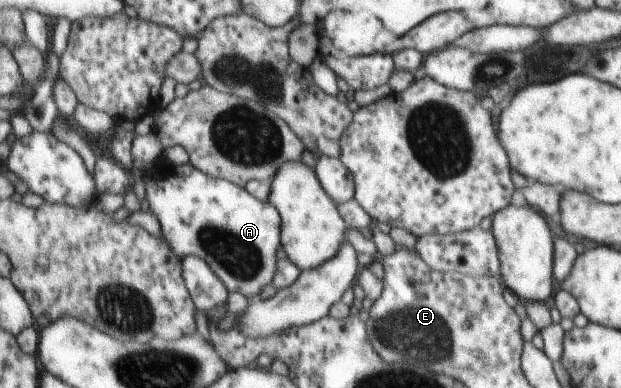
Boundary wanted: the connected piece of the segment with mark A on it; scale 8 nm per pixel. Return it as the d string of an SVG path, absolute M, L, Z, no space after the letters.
M157 158L150 171L142 178L144 197L148 210L156 215L161 236L179 256L197 255L203 259L211 271L225 285L227 293L241 293L251 300L259 296L259 291L274 277L275 253L279 249L281 218L278 210L266 201L259 201L249 195L242 186L233 185L224 179L207 177L202 170L195 169L189 162L174 165L166 159Z

